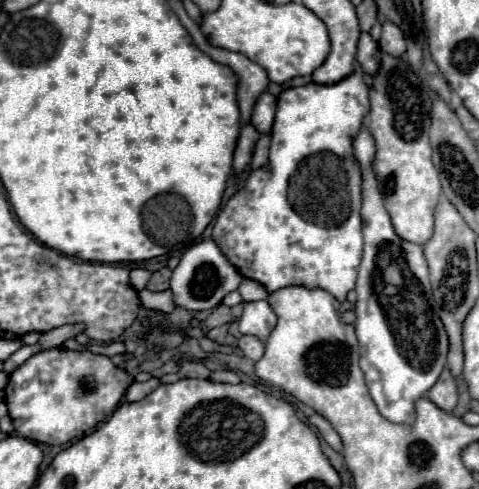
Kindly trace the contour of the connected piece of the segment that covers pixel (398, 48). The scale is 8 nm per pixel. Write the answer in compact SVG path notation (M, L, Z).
M386 20L386 22L382 24L382 36L380 36L378 44L380 44L382 52L386 52L386 54L390 54L390 56L402 56L402 54L406 52L404 34L402 34L402 30L400 30L394 22L390 22L390 20Z

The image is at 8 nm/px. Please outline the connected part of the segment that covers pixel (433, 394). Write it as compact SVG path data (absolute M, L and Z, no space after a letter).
M448 368L442 372L442 376L434 384L434 388L430 388L430 392L426 392L426 398L430 398L438 408L442 408L446 412L452 412L456 408L458 388L456 388L456 380Z

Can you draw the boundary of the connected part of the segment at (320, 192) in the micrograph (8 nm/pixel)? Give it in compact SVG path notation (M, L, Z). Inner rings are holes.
M356 66L356 70L336 82L336 84L304 84L298 88L288 88L278 96L278 112L276 112L276 128L272 128L272 146L270 146L270 164L266 168L260 170L252 170L244 184L242 190L238 190L226 204L226 208L222 208L222 212L216 218L216 224L212 228L212 240L218 244L220 252L228 258L228 262L238 268L238 272L246 278L252 278L256 282L260 282L266 292L274 292L278 288L284 286L292 286L292 284L302 284L306 288L324 288L326 292L330 292L336 300L344 302L346 294L354 288L356 282L356 274L358 274L358 266L360 266L360 256L362 256L362 220L360 220L360 208L362 208L362 174L360 174L360 164L354 158L354 150L352 150L352 140L354 136L358 136L364 116L368 114L370 104L368 104L368 86L362 80L362 70L360 66ZM322 154L334 154L338 156L340 164L322 164Z

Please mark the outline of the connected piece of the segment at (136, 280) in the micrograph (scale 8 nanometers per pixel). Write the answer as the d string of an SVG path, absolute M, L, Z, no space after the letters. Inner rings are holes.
M135 268L130 271L130 284L137 290L143 290L146 288L146 284L148 280L152 276L152 272L142 269L142 268Z

